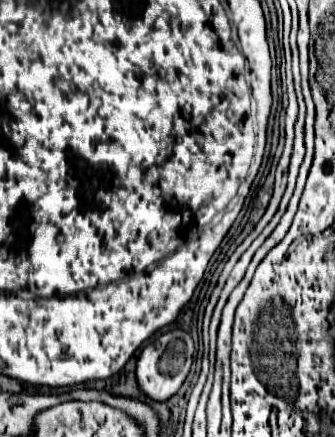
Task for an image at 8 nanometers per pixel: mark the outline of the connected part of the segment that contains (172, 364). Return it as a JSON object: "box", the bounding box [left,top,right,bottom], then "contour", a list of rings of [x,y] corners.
{"box":[137,328,193,400],"contour":[[[175,328],[169,332],[163,332],[157,336],[153,342],[149,342],[137,362],[137,382],[141,390],[151,398],[151,400],[167,400],[171,398],[183,384],[183,380],[189,374],[193,360],[193,338],[189,332]]]}

